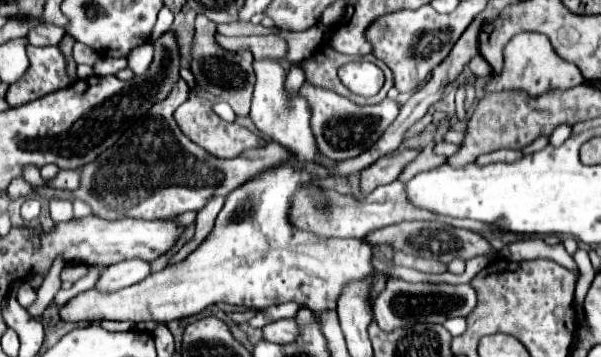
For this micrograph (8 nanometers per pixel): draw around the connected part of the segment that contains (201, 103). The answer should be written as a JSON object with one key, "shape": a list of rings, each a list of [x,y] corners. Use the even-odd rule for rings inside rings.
{"shape":[[[196,16],[194,40],[192,40],[192,56],[190,70],[194,74],[196,86],[190,90],[188,100],[174,112],[174,118],[180,130],[206,152],[216,154],[216,158],[236,158],[246,148],[256,148],[262,144],[262,138],[252,134],[250,130],[242,130],[242,126],[222,122],[212,112],[212,106],[218,102],[228,102],[236,114],[246,114],[250,110],[252,88],[254,88],[254,70],[252,70],[252,52],[226,52],[216,42],[216,24],[204,16]]]}

